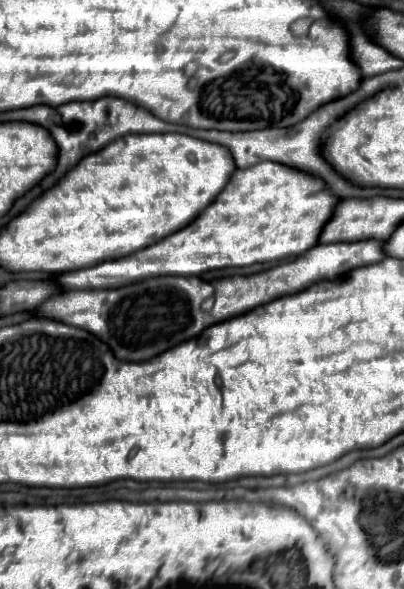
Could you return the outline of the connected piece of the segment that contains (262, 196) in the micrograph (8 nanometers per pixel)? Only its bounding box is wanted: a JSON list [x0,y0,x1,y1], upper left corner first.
[56,162,340,290]

